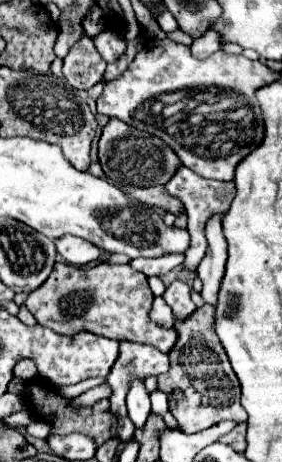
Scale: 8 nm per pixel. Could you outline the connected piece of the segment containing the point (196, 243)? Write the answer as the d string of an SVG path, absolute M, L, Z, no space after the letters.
M179 167L179 171L175 173L175 177L165 185L167 191L181 199L185 203L185 209L187 211L187 230L190 234L191 247L185 251L185 263L183 267L187 267L189 271L195 271L195 267L199 265L199 261L203 259L205 251L207 251L207 237L205 237L204 229L206 222L211 215L225 215L233 203L233 197L235 197L235 183L233 181L213 181L213 179L203 179L199 177L197 173L193 173L191 169L187 167Z

